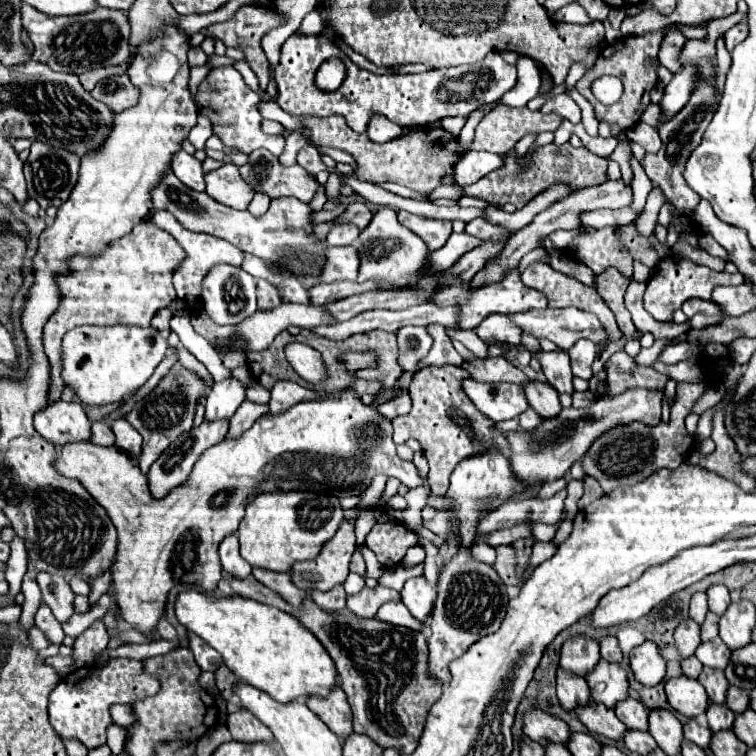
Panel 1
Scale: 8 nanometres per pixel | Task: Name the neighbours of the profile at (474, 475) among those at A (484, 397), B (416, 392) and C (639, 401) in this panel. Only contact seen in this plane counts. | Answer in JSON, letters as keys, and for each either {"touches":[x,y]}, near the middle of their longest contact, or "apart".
{"A":"apart","B":{"touches":[468,456]},"C":{"touches":[514,477]}}

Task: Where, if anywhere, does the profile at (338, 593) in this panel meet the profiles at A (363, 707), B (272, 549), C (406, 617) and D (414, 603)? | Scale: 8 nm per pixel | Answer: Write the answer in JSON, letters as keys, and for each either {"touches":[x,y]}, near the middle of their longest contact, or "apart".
{"A":{"touches":[323,609]},"B":"apart","C":"apart","D":"apart"}

